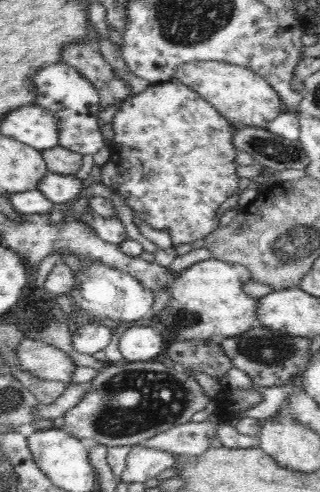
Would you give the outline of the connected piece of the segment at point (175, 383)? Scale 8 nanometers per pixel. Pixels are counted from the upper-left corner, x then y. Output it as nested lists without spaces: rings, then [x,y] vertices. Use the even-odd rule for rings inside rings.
[[[135,361],[119,362],[107,365],[91,381],[85,396],[75,404],[75,408],[69,410],[65,417],[65,426],[71,428],[73,437],[95,440],[105,447],[119,447],[140,445],[143,440],[148,440],[171,430],[173,426],[189,423],[192,415],[202,411],[209,402],[216,398],[205,395],[203,388],[193,376],[187,373],[183,366],[165,366],[161,362]]]

